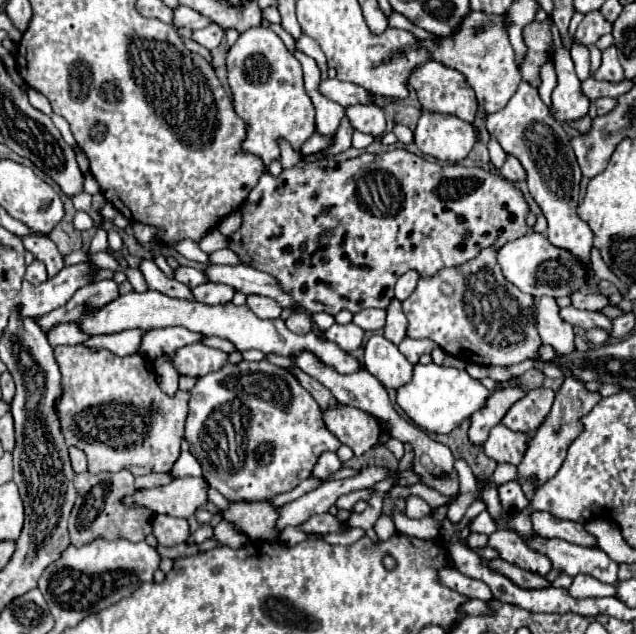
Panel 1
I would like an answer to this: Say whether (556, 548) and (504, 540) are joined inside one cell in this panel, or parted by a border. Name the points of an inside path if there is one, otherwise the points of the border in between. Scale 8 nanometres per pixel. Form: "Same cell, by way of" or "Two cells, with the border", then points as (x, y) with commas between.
Two cells, with the border (526, 540), (527, 546), (540, 551), (540, 553), (547, 555), (547, 558), (550, 558), (553, 568)

